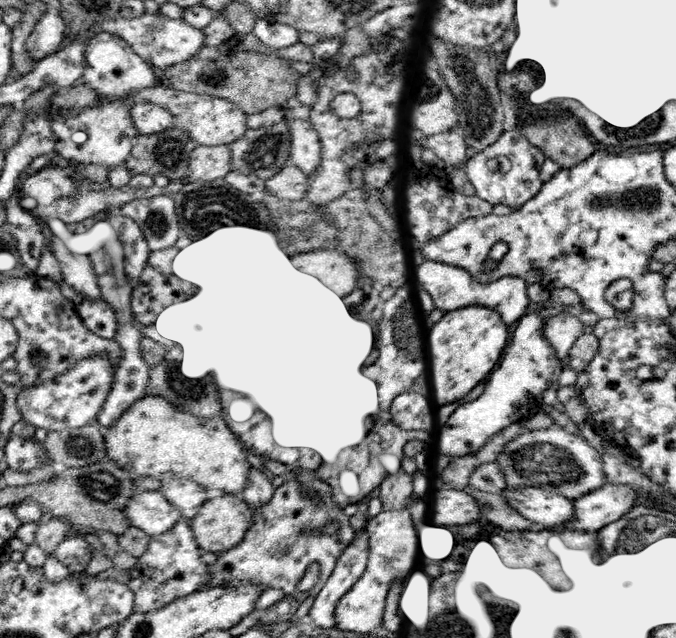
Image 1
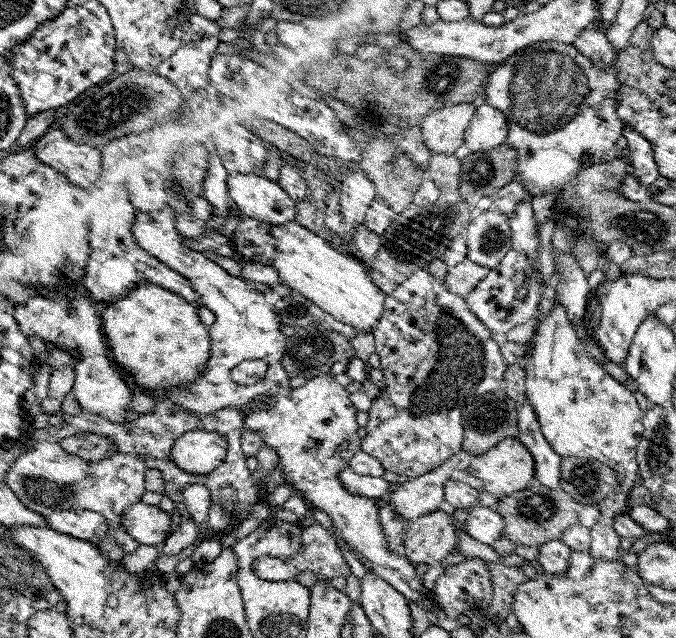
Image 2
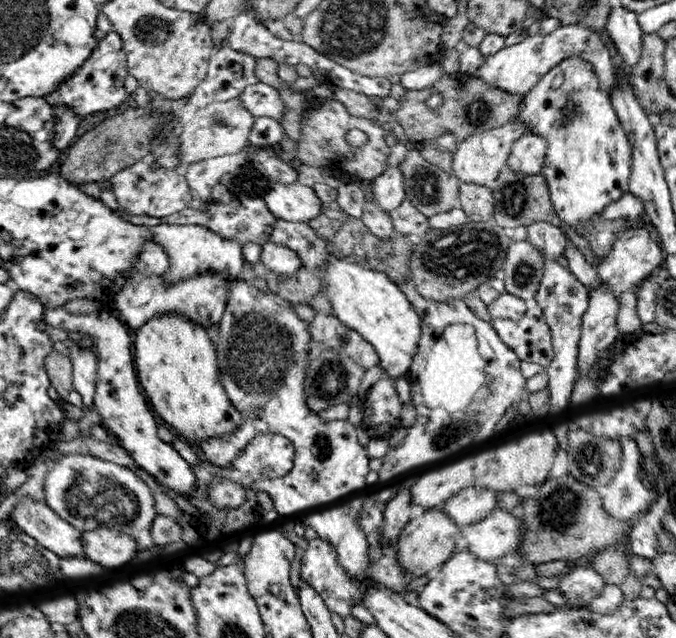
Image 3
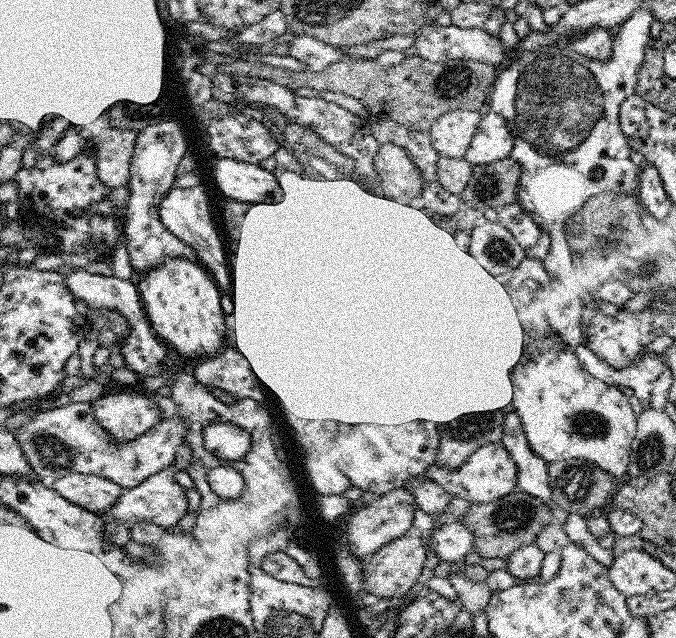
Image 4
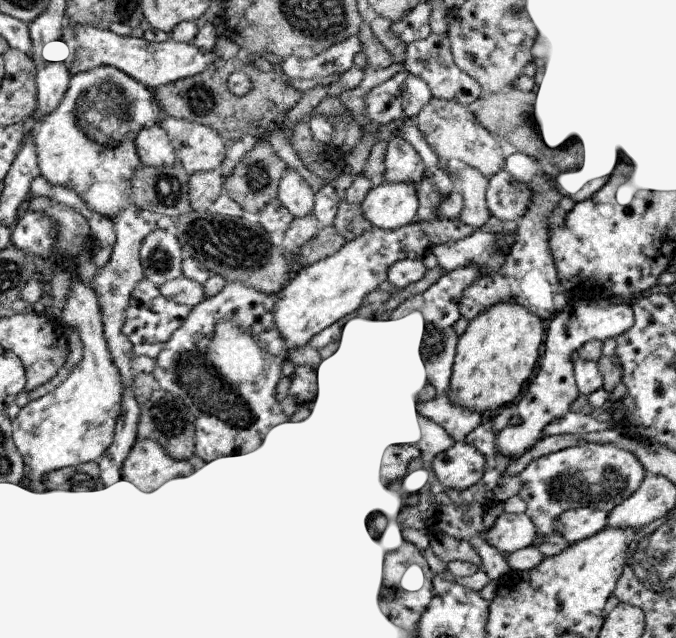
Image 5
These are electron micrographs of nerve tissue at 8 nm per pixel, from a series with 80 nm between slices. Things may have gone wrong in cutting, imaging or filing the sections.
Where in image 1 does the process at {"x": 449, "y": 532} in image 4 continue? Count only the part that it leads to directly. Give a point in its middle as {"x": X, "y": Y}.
{"x": 147, "y": 511}

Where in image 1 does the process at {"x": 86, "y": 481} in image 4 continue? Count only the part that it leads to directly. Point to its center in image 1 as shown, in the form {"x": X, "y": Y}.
{"x": 543, "y": 507}

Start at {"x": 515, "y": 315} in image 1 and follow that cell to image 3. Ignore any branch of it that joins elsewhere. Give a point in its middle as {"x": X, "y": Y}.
{"x": 143, "y": 296}

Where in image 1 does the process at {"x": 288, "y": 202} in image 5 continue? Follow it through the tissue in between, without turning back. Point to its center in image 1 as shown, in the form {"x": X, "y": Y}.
{"x": 306, "y": 149}

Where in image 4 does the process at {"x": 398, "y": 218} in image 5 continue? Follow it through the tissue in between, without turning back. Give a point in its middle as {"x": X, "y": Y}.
{"x": 243, "y": 182}

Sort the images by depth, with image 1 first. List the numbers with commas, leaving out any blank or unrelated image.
1, 3, 5, 2, 4

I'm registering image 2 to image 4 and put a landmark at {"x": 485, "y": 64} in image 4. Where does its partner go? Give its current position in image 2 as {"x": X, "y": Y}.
{"x": 474, "y": 56}

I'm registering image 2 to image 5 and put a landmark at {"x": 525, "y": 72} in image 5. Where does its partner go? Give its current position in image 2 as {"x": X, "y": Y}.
{"x": 122, "y": 55}

